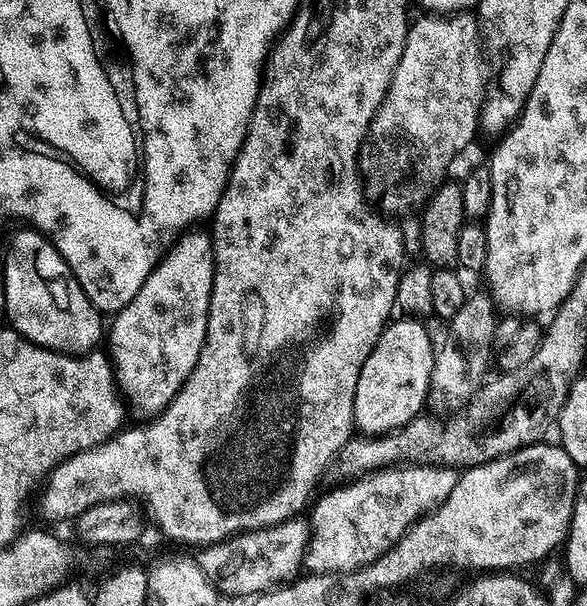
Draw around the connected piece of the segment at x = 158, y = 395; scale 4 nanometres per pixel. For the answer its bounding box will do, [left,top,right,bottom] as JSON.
[109,231,215,419]

